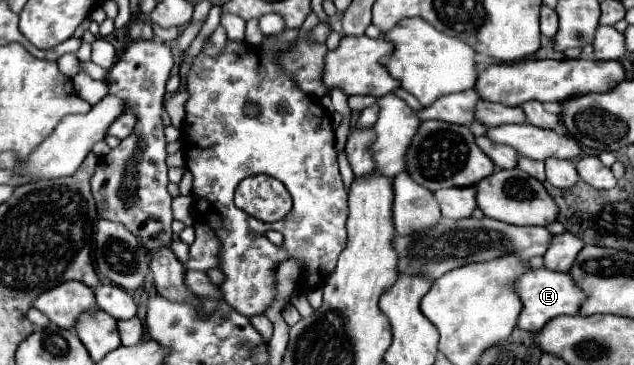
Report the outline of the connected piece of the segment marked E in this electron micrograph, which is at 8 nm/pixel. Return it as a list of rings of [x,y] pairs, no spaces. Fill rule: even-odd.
[[[530,269],[516,281],[514,289],[524,305],[518,319],[518,327],[532,333],[538,333],[554,317],[578,315],[580,305],[586,299],[586,293],[582,293],[582,289],[574,283],[574,279],[568,273],[558,273],[550,269]]]

